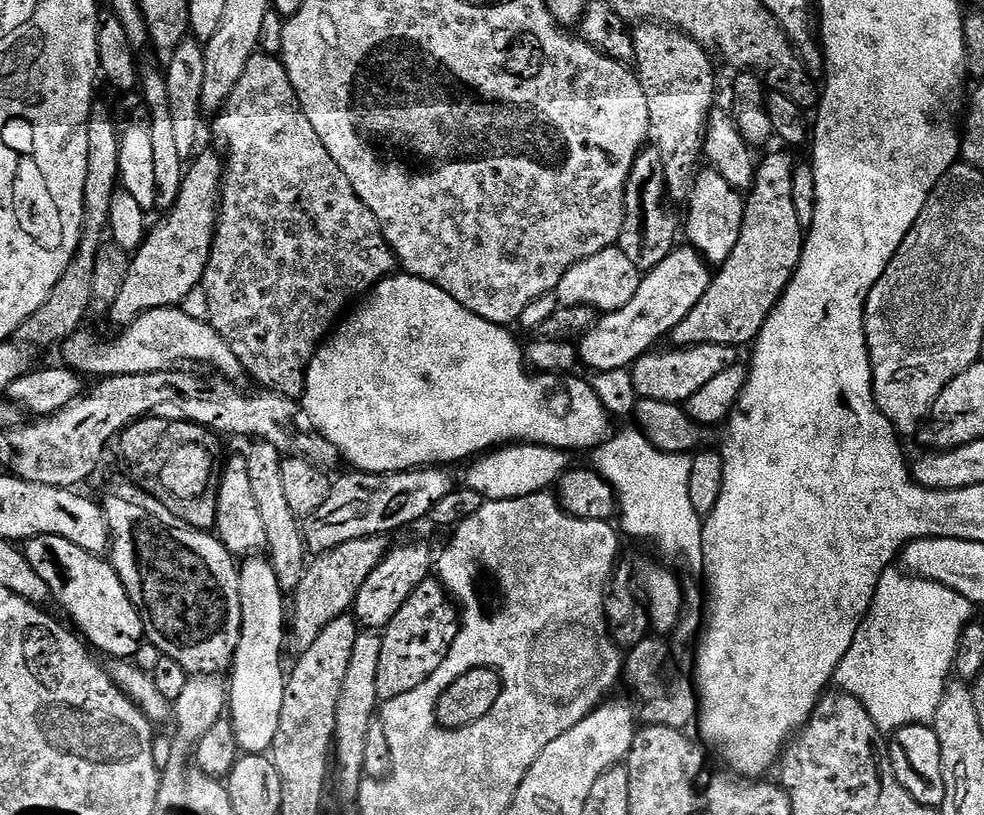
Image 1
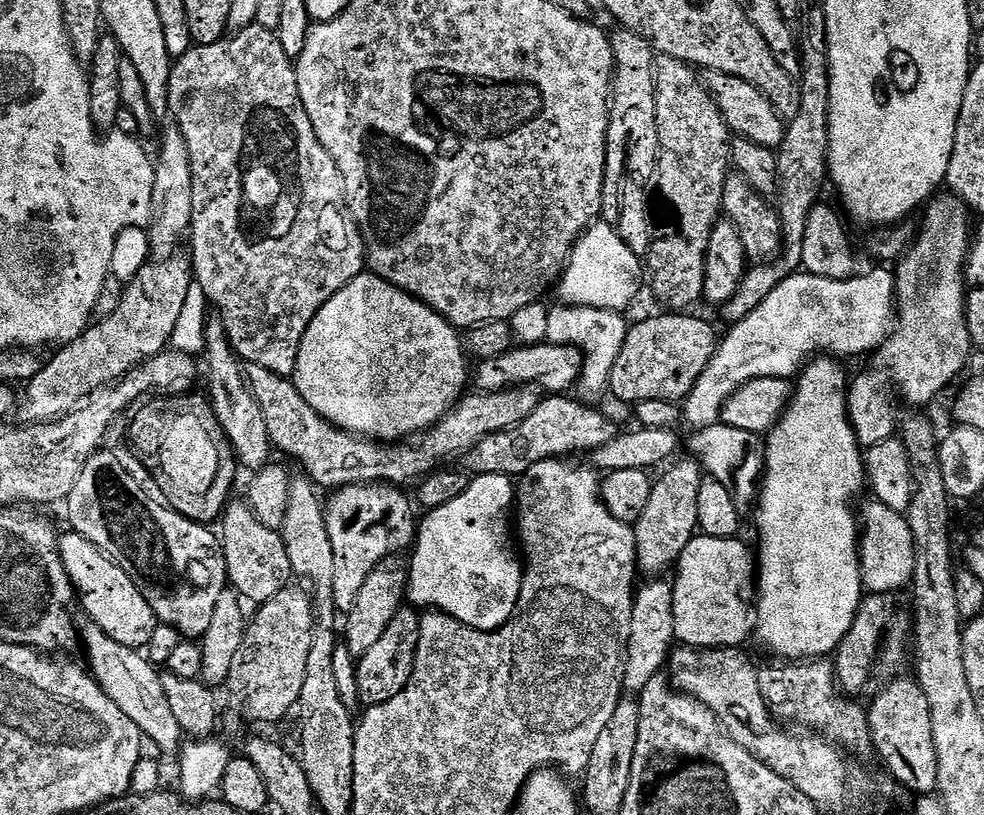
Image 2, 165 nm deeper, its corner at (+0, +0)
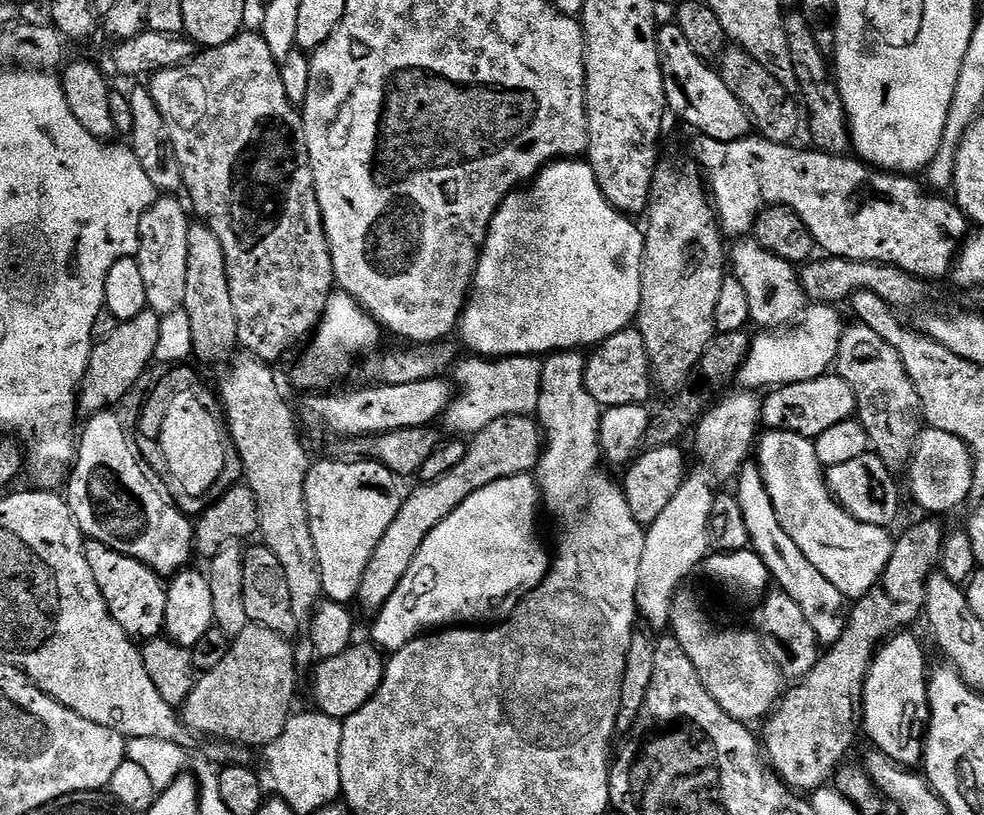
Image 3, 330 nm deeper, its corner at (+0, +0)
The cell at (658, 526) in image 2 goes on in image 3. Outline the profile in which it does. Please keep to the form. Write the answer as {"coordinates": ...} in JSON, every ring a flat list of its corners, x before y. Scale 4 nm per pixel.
{"coordinates":[[736,390,733,396,728,396,725,400,717,399,700,417,699,423,694,428,696,452,709,464,707,465,709,469,716,468,720,476,739,477,740,469,753,455,754,445,758,440,756,427,759,429,762,424,761,403,761,397,755,391]]}

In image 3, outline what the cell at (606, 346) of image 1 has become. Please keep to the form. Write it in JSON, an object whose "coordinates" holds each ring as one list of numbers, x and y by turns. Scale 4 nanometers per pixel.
{"coordinates":[[448,378,402,382,398,386,381,384,364,387,368,388,360,388,357,392,336,392,333,396,305,395,300,408,298,404,303,423,305,420,306,423,313,424,316,428,325,428,336,436,371,438,407,428,427,428,434,424,434,420,441,419,454,397,454,384]]}

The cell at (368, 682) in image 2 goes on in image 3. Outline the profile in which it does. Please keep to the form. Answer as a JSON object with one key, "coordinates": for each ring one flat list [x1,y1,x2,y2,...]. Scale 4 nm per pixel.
{"coordinates":[[368,642,353,643,352,647,347,648,342,654,329,660,320,660,311,673,313,674,312,696,316,699,315,707,324,716,341,722,347,720,355,712,362,710,366,702,374,699,381,682,384,681,385,667,386,660,381,649]]}

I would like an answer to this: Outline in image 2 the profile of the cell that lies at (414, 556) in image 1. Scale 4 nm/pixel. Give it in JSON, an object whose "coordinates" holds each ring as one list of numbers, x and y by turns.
{"coordinates":[[383,482,379,484,352,484,348,488,338,488,327,497,324,504,326,530,330,534,330,546,334,550,334,602,341,613,348,613,354,606,354,598,358,598,358,590,370,572,383,560,399,557,400,552,407,553,415,545,418,531,418,516,412,513,414,504,403,496,399,487]]}

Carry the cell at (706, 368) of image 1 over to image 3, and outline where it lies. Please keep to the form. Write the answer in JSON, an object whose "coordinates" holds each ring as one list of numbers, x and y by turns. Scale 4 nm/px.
{"coordinates":[[629,326,618,334,607,336,593,352,596,353,587,357,584,366,584,381,586,390,590,390,594,402,598,402,601,409,649,403,648,395,654,392,652,364,648,361,642,334,635,327]]}

